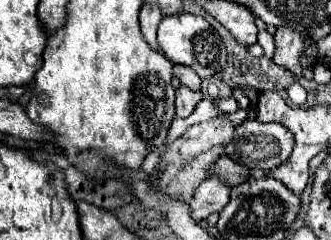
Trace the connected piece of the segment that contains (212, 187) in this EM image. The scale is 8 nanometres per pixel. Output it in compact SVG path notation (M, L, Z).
M206 178L194 192L194 198L190 200L192 206L192 218L196 222L202 222L212 212L220 212L230 200L230 186L222 182L220 178Z

